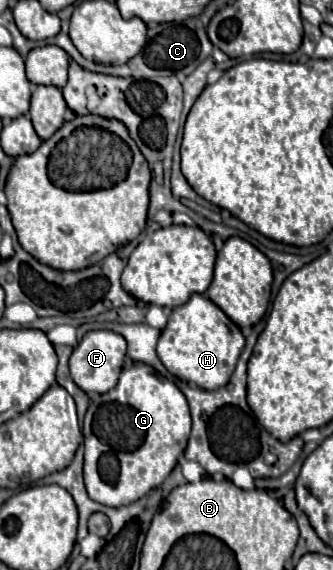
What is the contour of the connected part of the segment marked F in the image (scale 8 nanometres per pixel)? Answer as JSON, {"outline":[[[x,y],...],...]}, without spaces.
{"outline":[[[108,330],[88,332],[70,356],[70,376],[80,390],[106,394],[118,382],[118,376],[124,364],[124,356],[126,356],[126,342],[124,338],[120,338],[120,334],[108,332]]]}

